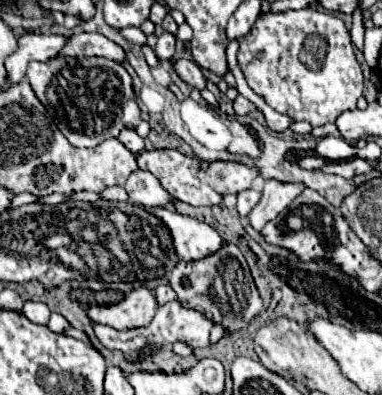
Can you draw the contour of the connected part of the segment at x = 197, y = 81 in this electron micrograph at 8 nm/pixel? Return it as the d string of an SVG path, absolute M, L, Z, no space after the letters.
M179 58L179 60L171 60L171 62L173 62L173 68L183 82L187 82L189 86L199 88L199 90L205 88L205 76L201 74L201 68L193 60Z

